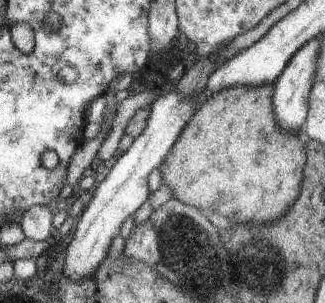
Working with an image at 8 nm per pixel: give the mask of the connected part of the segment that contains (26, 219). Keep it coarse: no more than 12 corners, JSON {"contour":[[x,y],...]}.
{"contour":[[34,205],[17,227],[28,239],[46,241],[56,234],[52,211]]}

